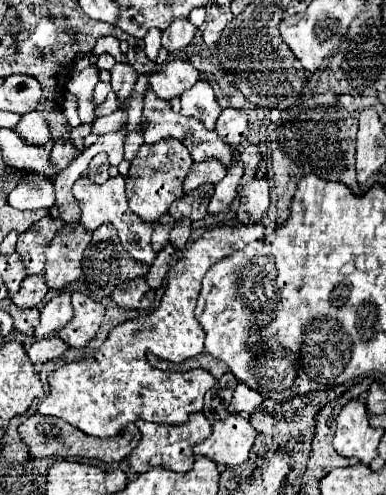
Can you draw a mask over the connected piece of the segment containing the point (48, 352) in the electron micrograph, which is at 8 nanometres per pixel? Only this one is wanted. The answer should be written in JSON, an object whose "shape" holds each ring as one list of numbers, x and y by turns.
{"shape":[[47,337,47,339,39,339,35,341,29,349,27,355,33,361,35,367,41,367,43,363,61,357,67,351,67,343,63,343,59,337]]}

